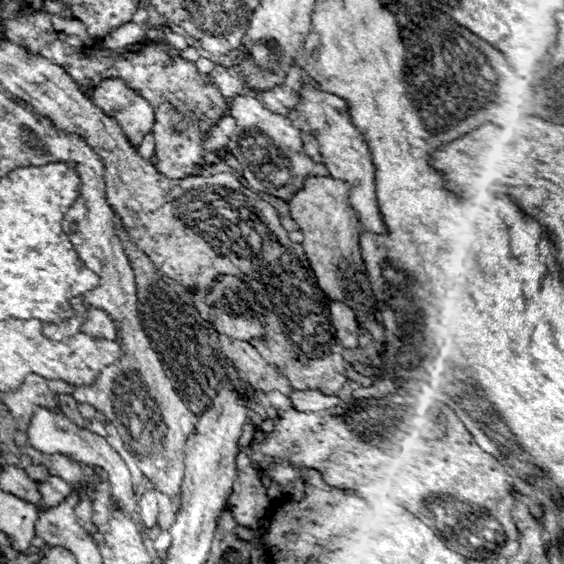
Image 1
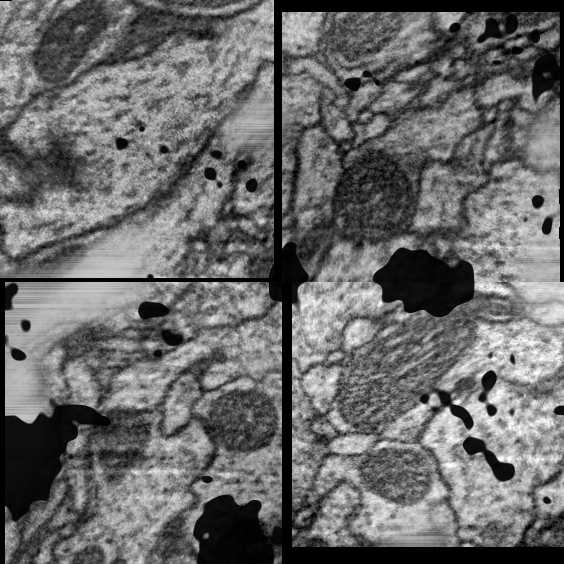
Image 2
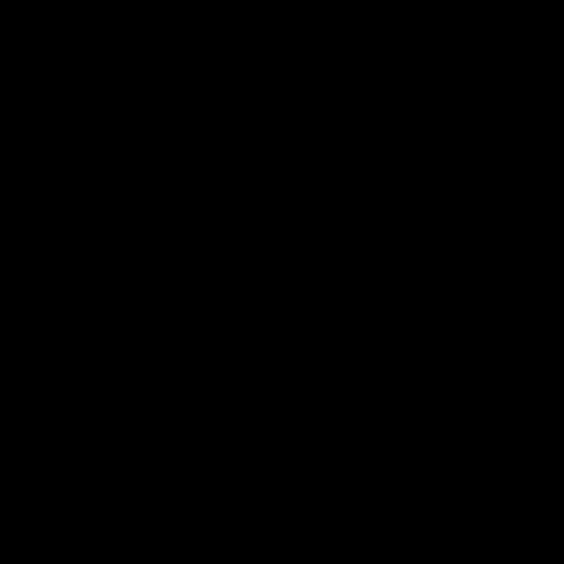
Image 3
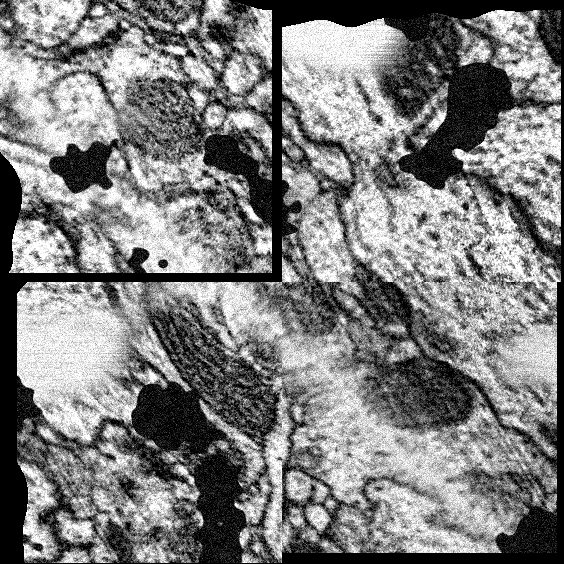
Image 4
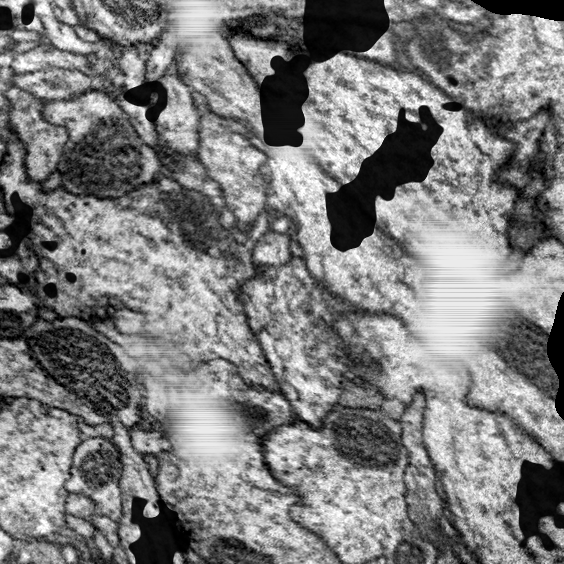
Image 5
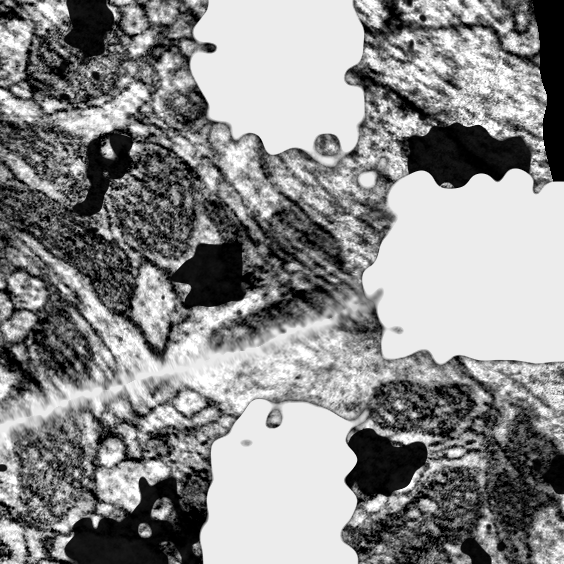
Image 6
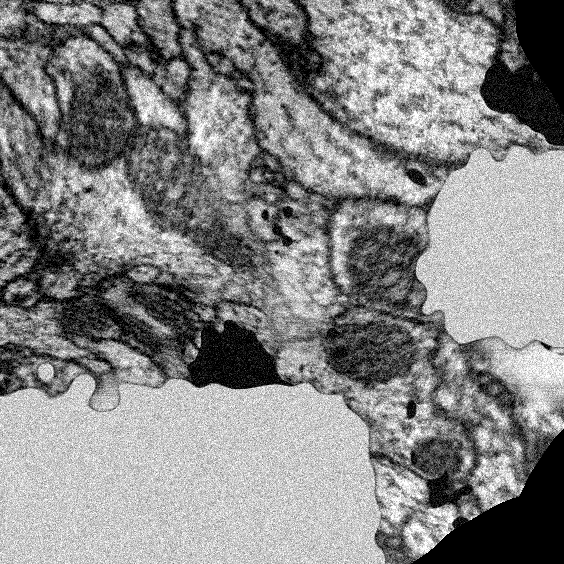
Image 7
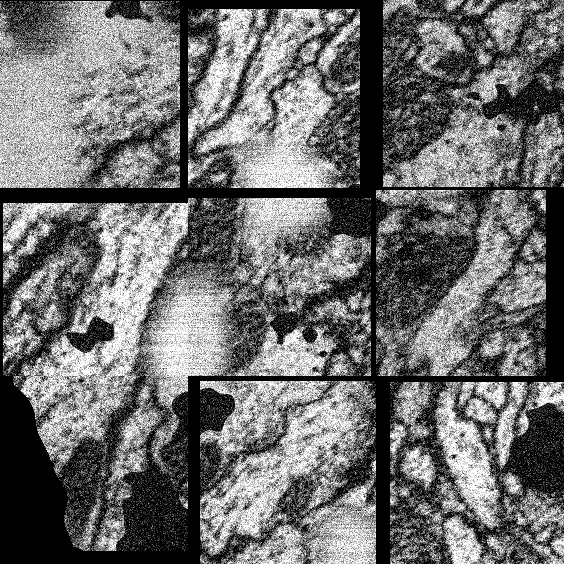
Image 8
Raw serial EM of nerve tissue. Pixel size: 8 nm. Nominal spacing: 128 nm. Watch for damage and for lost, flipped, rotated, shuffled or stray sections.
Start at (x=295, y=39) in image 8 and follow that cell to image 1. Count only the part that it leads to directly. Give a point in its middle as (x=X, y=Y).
(x=324, y=116)

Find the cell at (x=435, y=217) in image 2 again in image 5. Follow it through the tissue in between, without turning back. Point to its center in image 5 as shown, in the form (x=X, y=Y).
(x=45, y=143)

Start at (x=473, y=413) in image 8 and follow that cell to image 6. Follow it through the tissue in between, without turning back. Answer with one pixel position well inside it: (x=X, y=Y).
(x=324, y=347)

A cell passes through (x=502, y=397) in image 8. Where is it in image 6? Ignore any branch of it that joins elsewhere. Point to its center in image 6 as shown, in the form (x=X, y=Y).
(x=112, y=450)

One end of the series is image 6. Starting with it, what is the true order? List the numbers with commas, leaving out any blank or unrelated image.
6, 4, 1, 8, 7, 5, 2

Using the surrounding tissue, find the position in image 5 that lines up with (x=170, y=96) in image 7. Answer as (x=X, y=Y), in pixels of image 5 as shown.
(x=185, y=146)

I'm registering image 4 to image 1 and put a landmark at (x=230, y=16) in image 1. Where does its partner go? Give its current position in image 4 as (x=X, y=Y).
(x=175, y=5)

